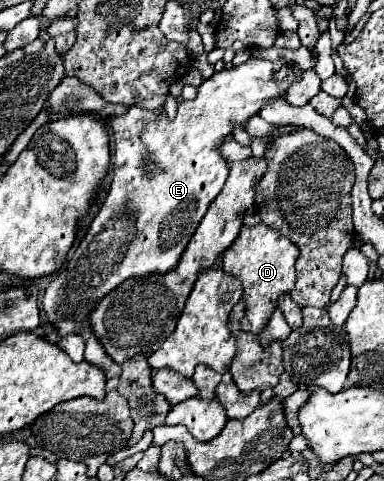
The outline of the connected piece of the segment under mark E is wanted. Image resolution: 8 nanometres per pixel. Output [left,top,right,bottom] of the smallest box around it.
[43,58,301,338]

